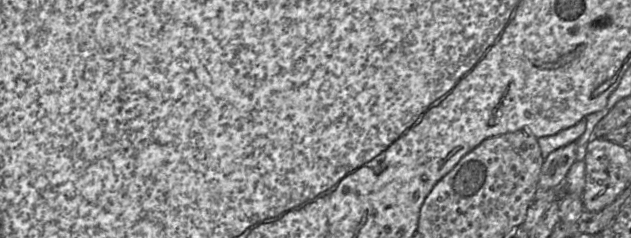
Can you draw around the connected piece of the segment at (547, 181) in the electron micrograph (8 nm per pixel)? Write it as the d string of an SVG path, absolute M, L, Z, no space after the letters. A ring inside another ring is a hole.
M573 142L550 153L541 167L538 188L561 188L569 169L577 161L577 150Z

